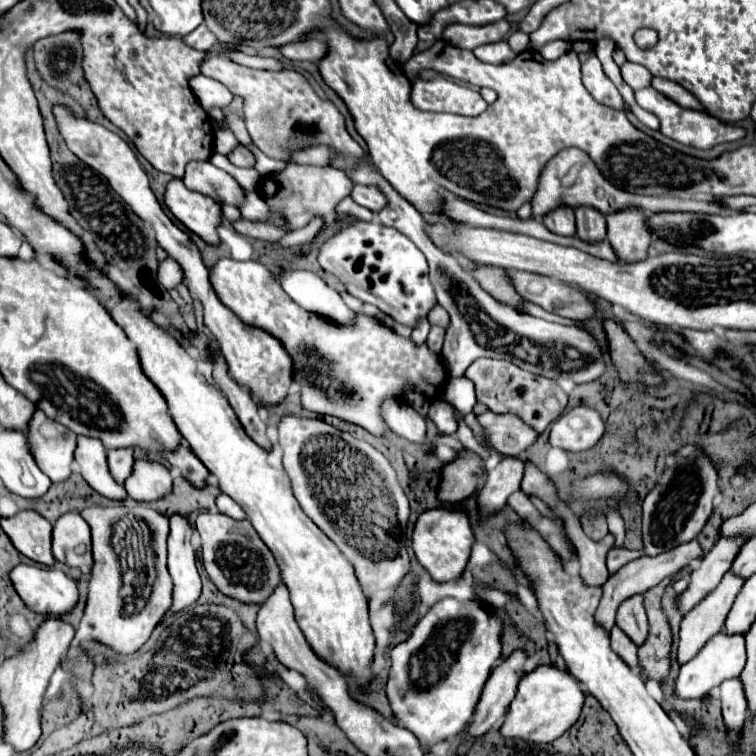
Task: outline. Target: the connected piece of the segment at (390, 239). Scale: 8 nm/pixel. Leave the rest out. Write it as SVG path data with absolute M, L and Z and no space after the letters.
M363 220L349 222L321 246L319 264L323 270L335 274L349 294L377 306L399 324L415 328L437 304L423 252L395 228Z

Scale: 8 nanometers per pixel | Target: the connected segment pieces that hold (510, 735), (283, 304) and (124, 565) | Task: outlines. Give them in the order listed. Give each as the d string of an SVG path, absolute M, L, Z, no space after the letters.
M537 666L517 686L517 694L507 708L507 718L501 726L501 736L505 740L523 740L529 744L549 744L567 732L579 718L581 706L585 702L585 692L569 672L555 666Z
M223 258L209 268L209 282L221 304L245 320L245 324L257 324L273 332L273 336L289 348L289 356L293 356L295 364L293 380L301 386L303 408L311 412L337 416L381 436L389 432L379 414L385 396L401 398L405 388L411 386L427 398L435 398L445 386L447 372L441 364L441 356L429 352L425 344L415 346L375 318L357 316L355 326L343 326L313 312L305 312L285 296L269 268L259 262Z
M91 506L81 510L81 516L91 526L93 534L93 570L87 588L87 604L83 618L75 630L75 638L99 640L119 654L137 652L151 636L153 628L165 616L173 602L173 582L167 572L167 534L169 518L157 510L135 506Z

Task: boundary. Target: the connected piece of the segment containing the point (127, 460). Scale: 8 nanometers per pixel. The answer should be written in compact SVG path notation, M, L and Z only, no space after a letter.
M117 448L117 450L107 450L107 464L113 480L117 484L123 484L125 478L129 476L133 468L133 448Z

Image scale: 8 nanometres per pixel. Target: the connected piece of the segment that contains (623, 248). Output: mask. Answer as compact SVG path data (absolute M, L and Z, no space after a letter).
M623 208L607 214L607 240L621 262L645 260L651 244L647 214L641 208Z

